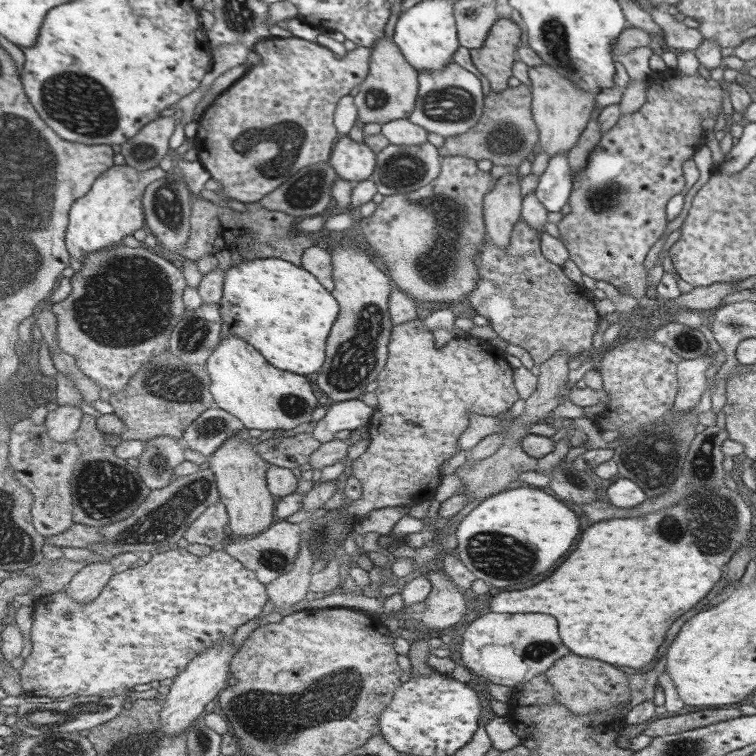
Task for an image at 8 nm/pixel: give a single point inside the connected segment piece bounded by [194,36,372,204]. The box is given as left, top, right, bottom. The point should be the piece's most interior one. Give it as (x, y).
(249, 142)

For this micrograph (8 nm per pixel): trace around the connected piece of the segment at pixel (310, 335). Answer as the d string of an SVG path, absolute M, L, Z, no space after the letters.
M279 258L254 259L232 266L225 273L223 280L224 295L220 303L221 318L230 324L229 334L245 338L249 344L257 346L273 362L275 368L295 372L305 376L317 372L325 360L325 340L327 332L337 316L337 302L333 296L315 280L315 276L301 266L286 262Z

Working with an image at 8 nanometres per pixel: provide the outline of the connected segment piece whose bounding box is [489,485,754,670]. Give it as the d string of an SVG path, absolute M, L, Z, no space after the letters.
M724 485L714 492L695 492L677 504L647 516L597 522L581 532L573 552L561 566L557 566L557 570L553 570L549 578L545 578L545 582L541 582L541 586L495 593L489 610L497 614L553 614L553 618L561 622L561 642L569 646L569 652L595 658L623 670L643 668L653 660L669 624L713 588L721 576L721 566L727 564L729 556L737 552L739 546L749 543L747 532L751 518L754 514L739 498L739 492L731 491Z

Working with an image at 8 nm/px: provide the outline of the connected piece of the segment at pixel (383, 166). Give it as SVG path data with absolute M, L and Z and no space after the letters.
M427 141L409 146L388 143L385 148L376 152L375 168L368 178L376 192L383 197L419 190L439 175L441 157L438 151Z

